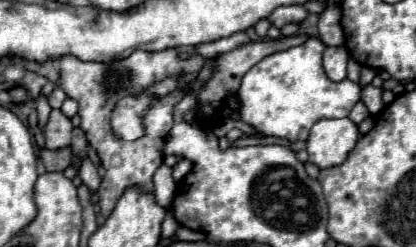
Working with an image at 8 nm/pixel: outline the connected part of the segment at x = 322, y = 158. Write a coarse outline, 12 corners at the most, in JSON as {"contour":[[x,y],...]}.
{"contour":[[323,118],[307,138],[309,162],[345,162],[359,140],[349,118]]}

